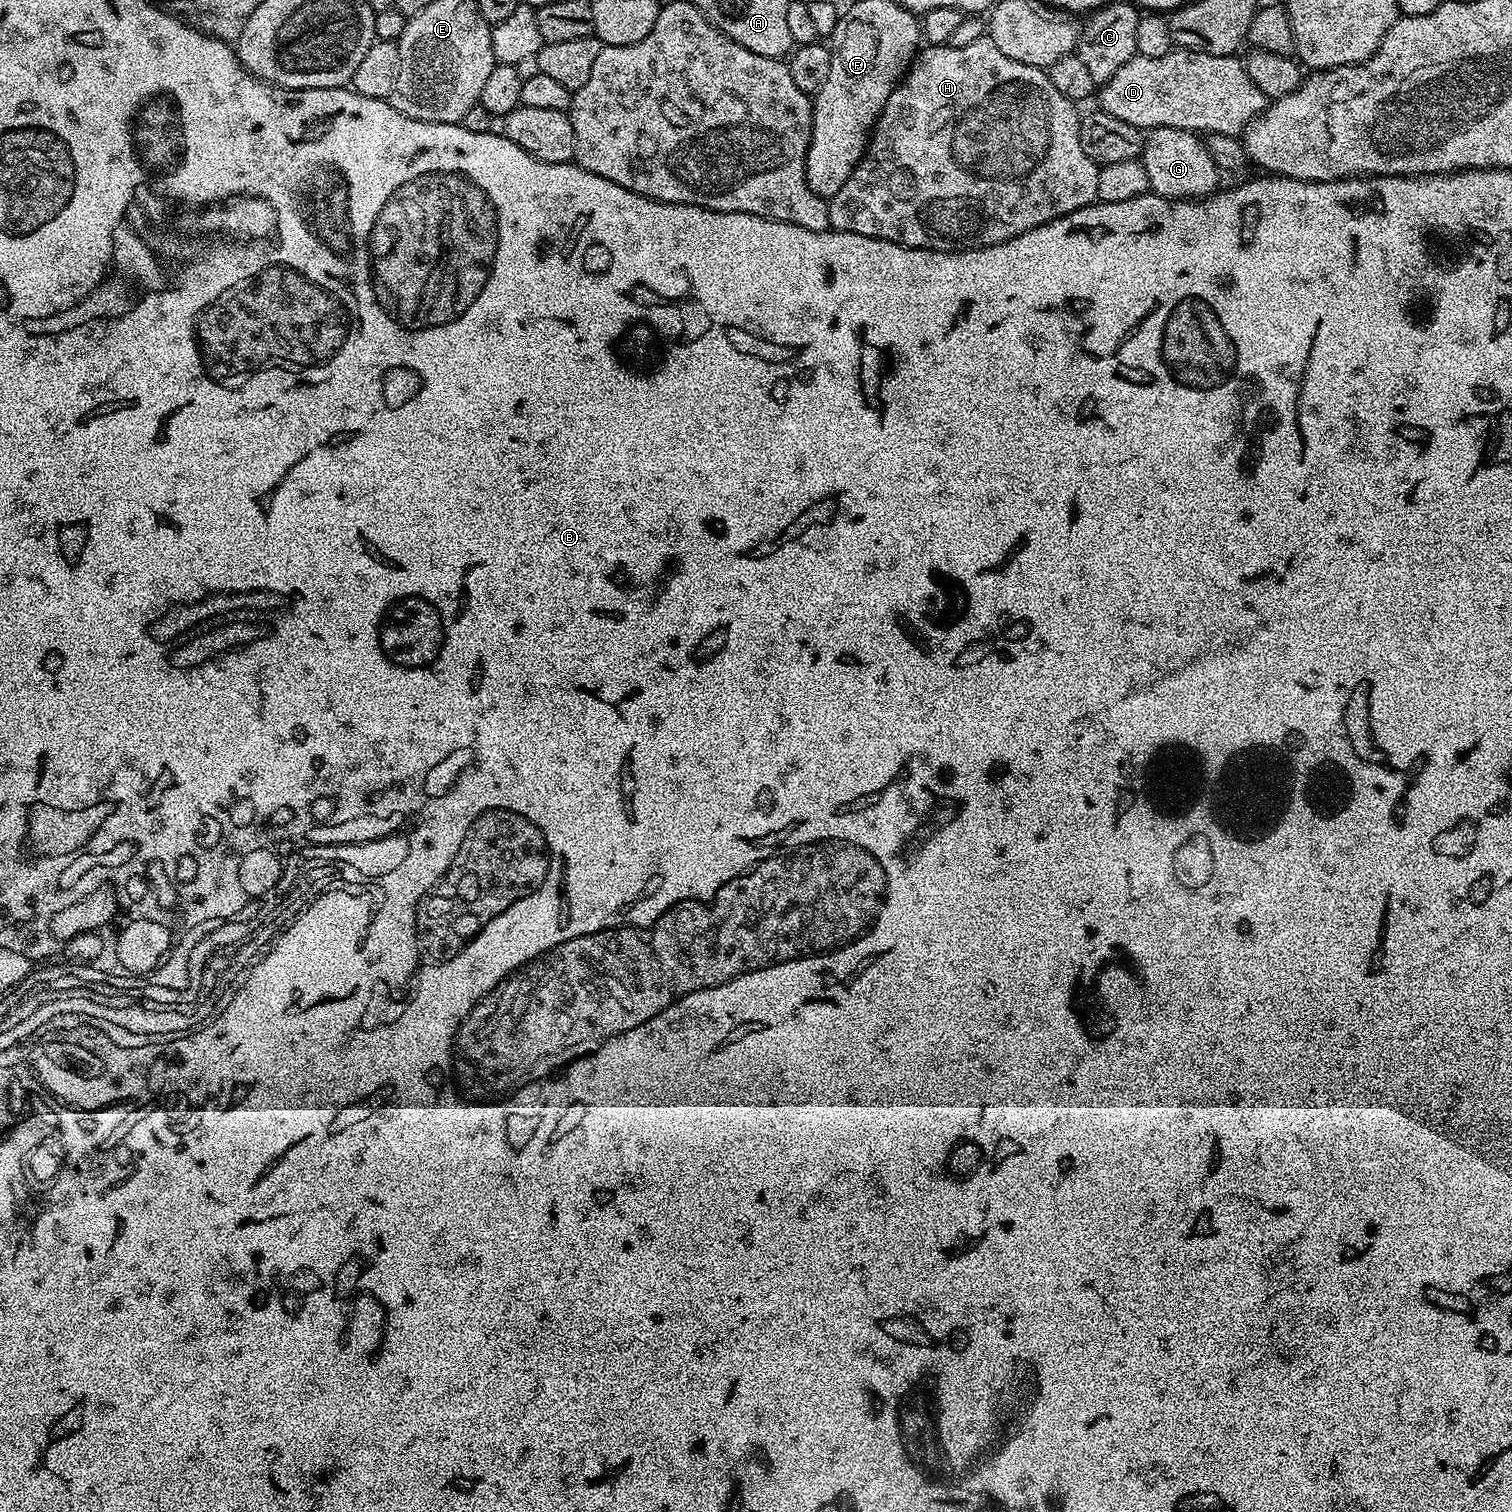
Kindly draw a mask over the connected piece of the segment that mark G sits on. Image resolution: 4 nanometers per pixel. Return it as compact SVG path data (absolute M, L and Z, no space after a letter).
M1178 126L1153 128L1147 133L1142 159L1148 175L1148 187L1167 200L1199 200L1221 187L1222 173L1210 154L1207 143L1197 133Z

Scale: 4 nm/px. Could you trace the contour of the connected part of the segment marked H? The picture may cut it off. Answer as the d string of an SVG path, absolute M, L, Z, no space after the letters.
M990 38L970 42L970 46L952 47L951 44L928 46L917 55L912 67L904 74L903 80L896 85L890 94L886 106L880 111L876 127L872 129L868 146L864 149L864 157L858 162L854 174L846 178L842 190L828 200L830 225L837 232L862 234L866 238L878 238L886 242L901 244L907 248L929 248L939 252L954 252L971 248L985 248L1002 244L1016 236L1026 234L1051 220L1062 218L1074 210L1084 208L1087 204L1097 203L1098 174L1101 165L1096 164L1082 150L1080 137L1081 113L1076 112L1077 105L1068 100L1050 82L1047 71L1034 66L1026 66L1022 62L1014 62L1014 58L1006 58L998 46Z

